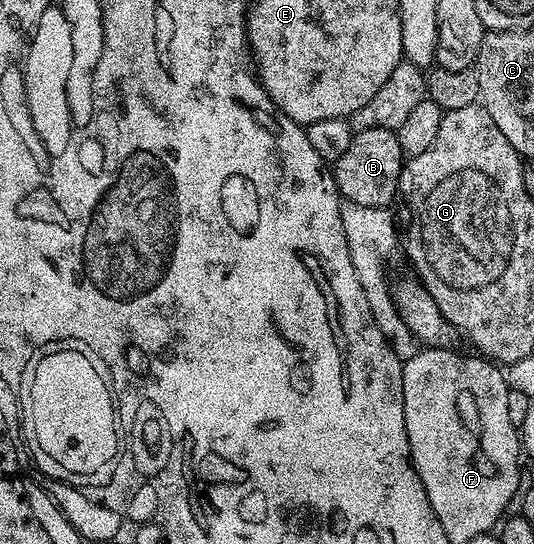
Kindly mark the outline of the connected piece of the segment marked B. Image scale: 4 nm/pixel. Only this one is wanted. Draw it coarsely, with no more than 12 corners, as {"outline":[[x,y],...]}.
{"outline":[[389,128],[361,130],[334,161],[344,201],[396,203],[405,157]]}

